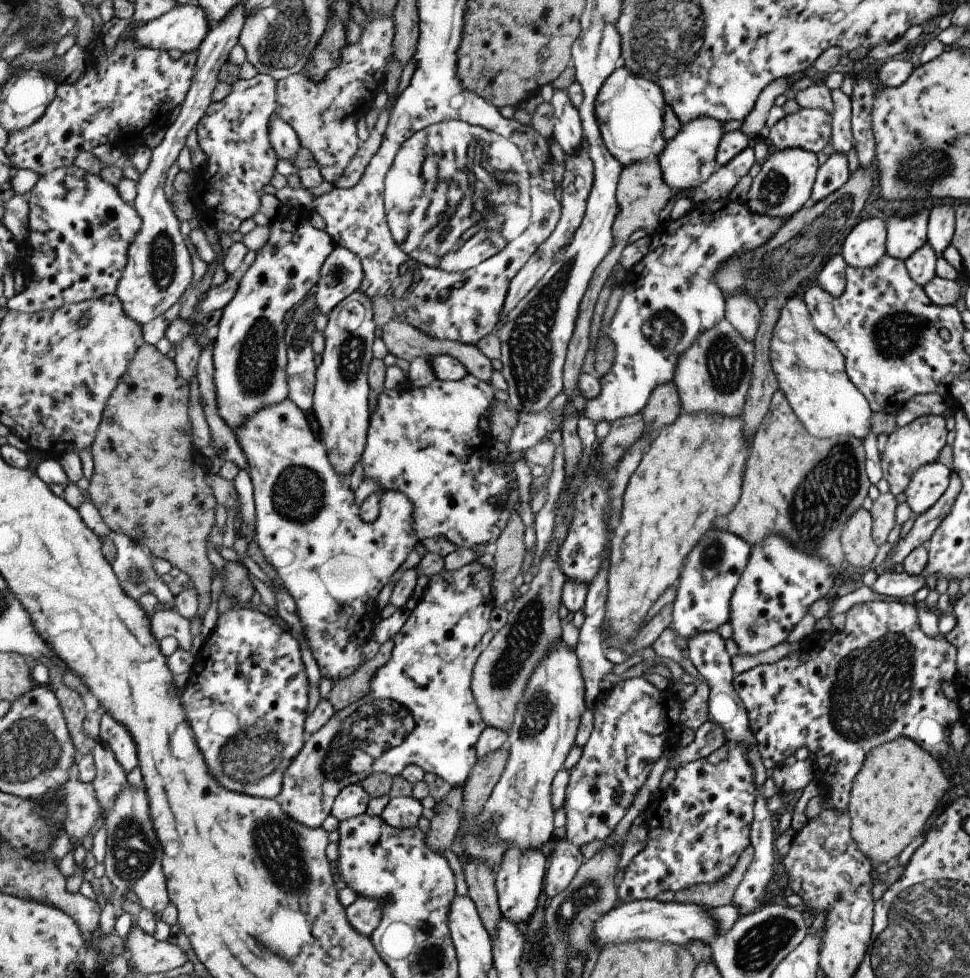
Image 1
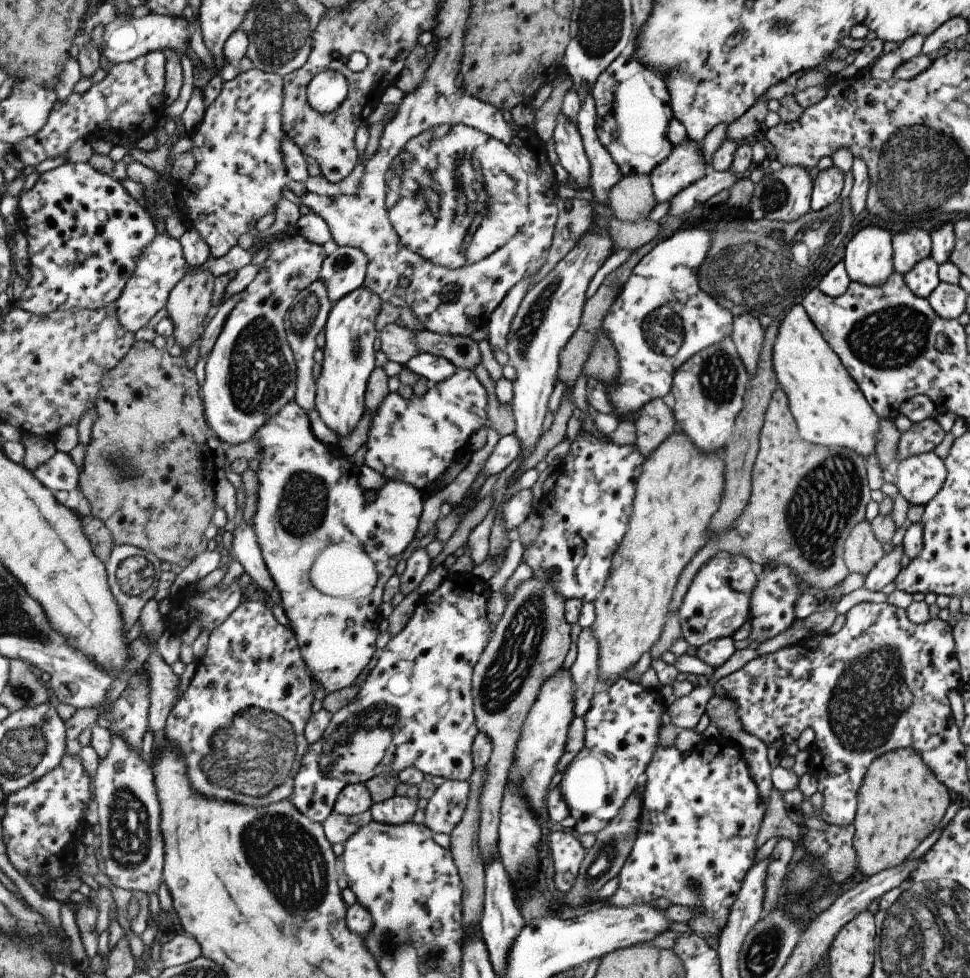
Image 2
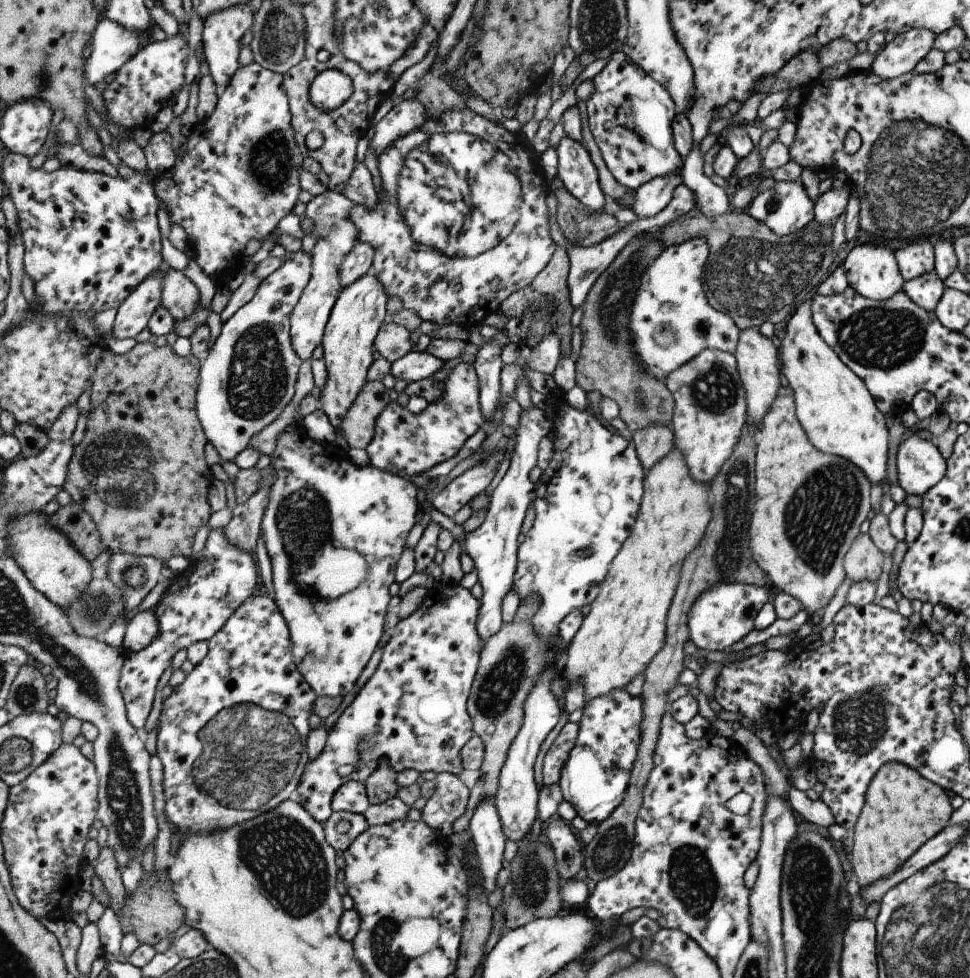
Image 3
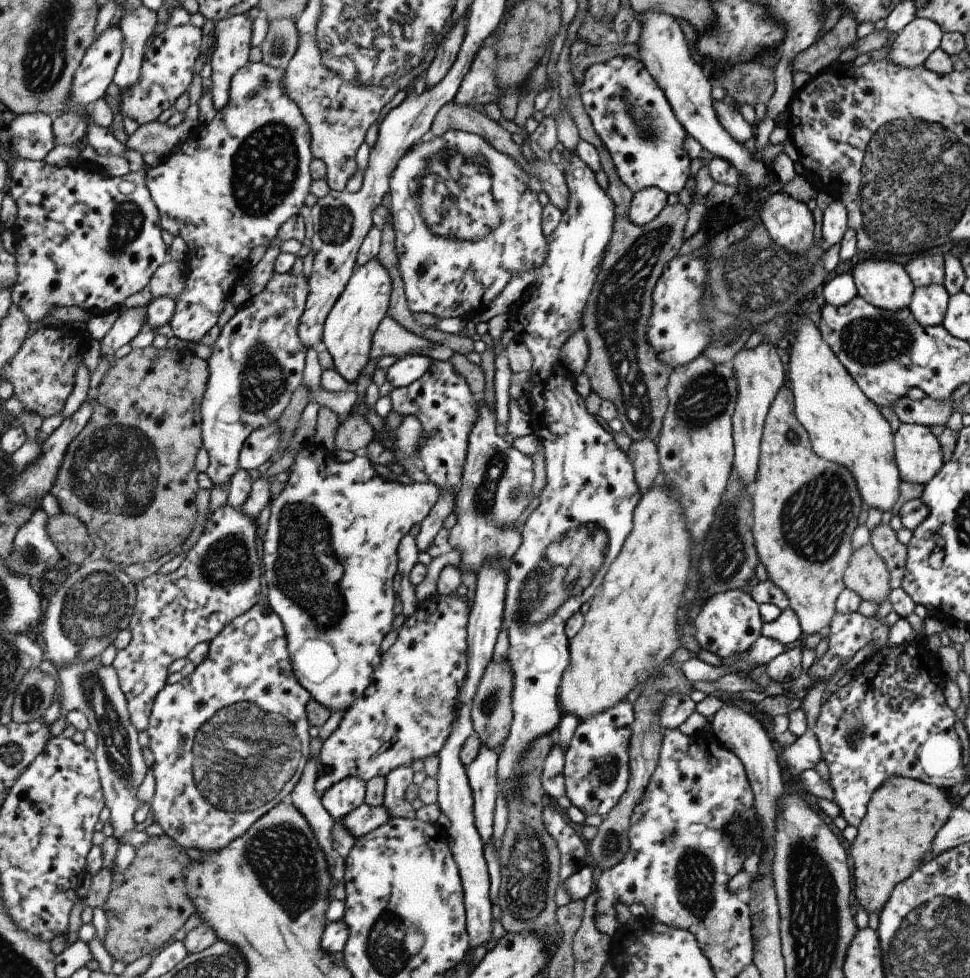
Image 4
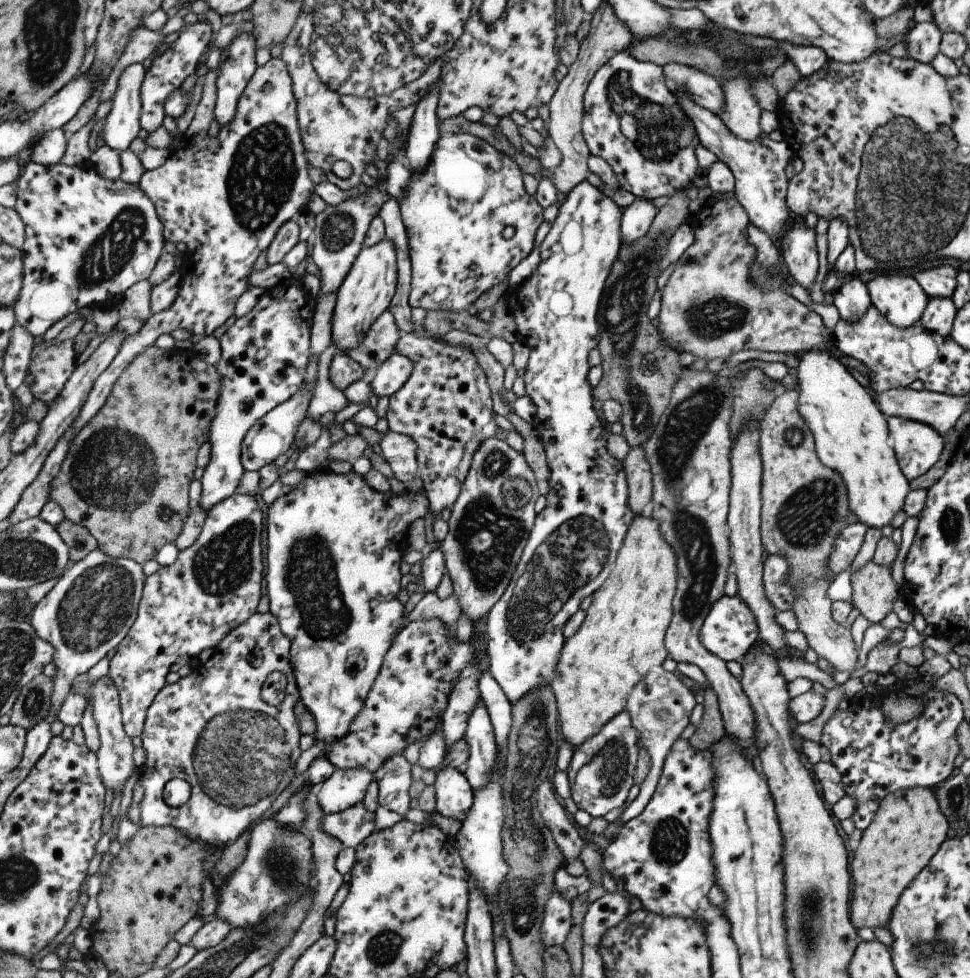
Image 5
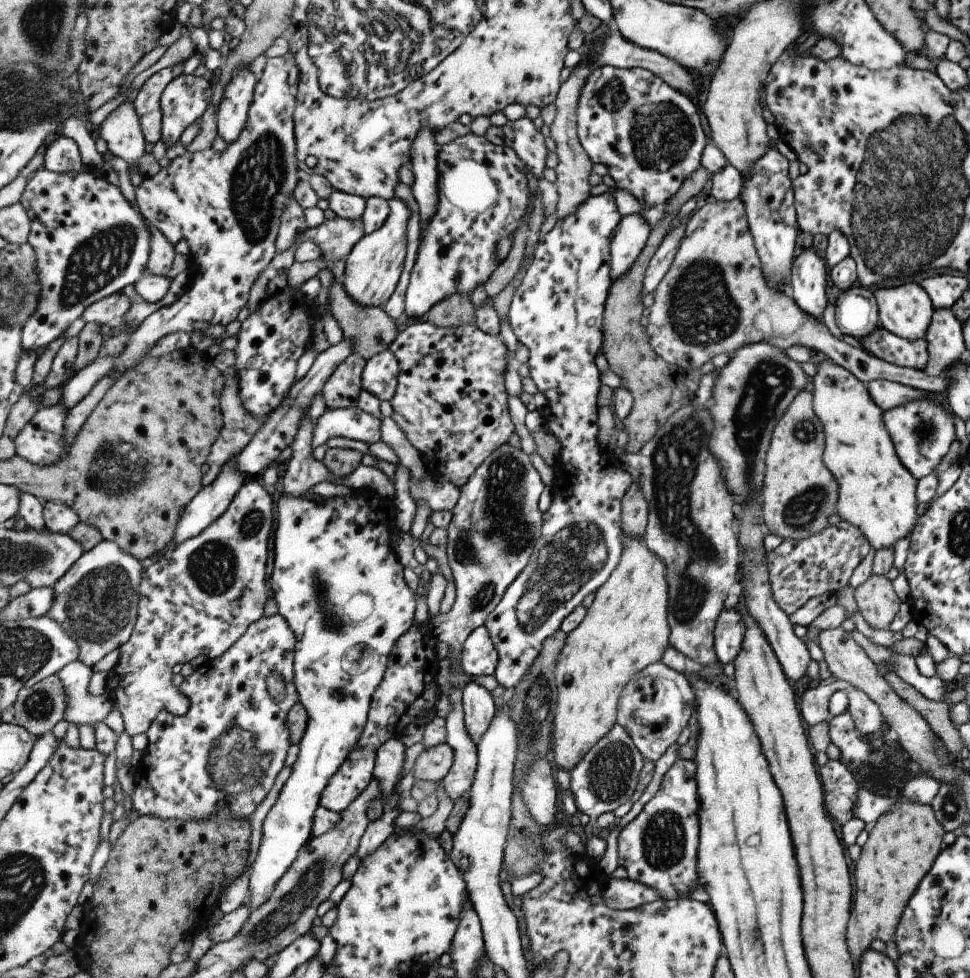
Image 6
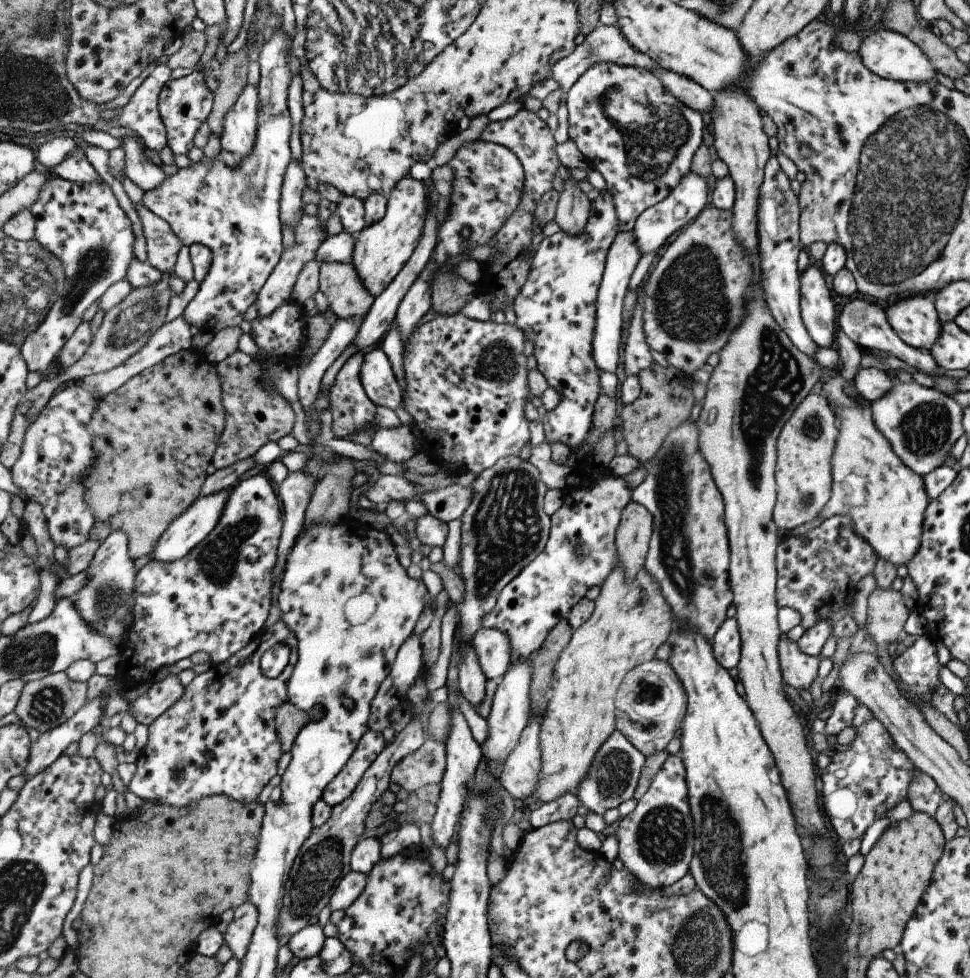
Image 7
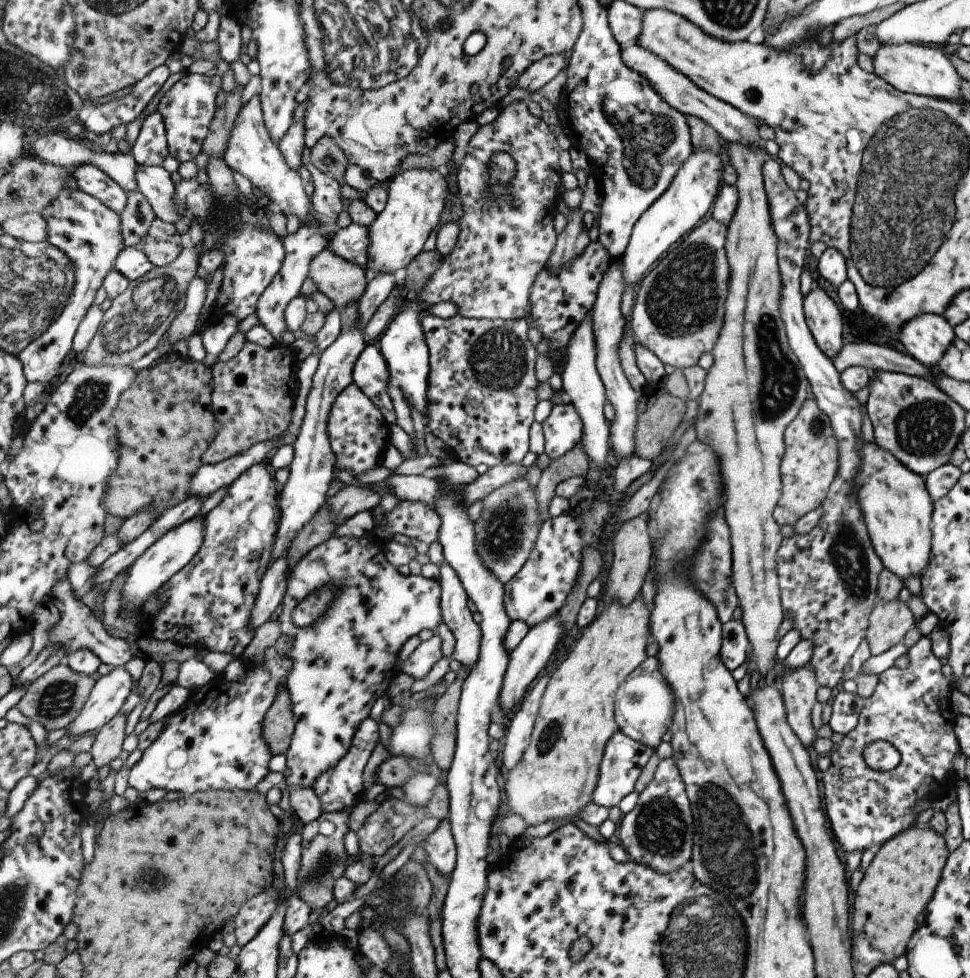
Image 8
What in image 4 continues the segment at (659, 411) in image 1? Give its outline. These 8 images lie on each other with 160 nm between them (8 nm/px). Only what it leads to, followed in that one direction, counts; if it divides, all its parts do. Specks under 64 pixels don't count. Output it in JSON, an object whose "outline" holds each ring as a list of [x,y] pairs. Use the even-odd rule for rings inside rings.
{"outline":[[[651,439],[631,441],[626,455],[634,470],[635,484],[644,493],[659,478],[660,464],[656,444]]]}

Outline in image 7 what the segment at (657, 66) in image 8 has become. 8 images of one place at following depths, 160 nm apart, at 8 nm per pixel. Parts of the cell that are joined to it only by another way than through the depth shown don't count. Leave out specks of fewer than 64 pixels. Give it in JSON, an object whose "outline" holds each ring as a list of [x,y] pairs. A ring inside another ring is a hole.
{"outline":[[[652,69],[651,72],[661,81],[661,84],[668,90],[679,102],[682,102],[690,109],[700,112],[706,112],[710,115],[712,107],[712,94],[701,88],[696,82],[684,76],[675,74],[665,69]]]}

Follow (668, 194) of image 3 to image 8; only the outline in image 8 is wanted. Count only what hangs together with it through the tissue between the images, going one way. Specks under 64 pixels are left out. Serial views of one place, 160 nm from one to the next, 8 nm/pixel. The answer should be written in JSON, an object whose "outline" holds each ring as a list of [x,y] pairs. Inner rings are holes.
{"outline":[[[621,257],[613,258],[606,272],[602,274],[601,284],[597,290],[597,300],[594,301],[593,313],[590,314],[590,323],[594,332],[595,368],[604,386],[606,399],[614,408],[613,422],[609,422],[608,439],[611,441],[613,456],[617,461],[622,456],[634,456],[633,431],[636,423],[636,402],[639,397],[639,394],[636,394],[629,386],[618,359],[618,344],[625,326],[628,325],[627,318],[619,311],[619,302],[621,302],[624,288]]]}

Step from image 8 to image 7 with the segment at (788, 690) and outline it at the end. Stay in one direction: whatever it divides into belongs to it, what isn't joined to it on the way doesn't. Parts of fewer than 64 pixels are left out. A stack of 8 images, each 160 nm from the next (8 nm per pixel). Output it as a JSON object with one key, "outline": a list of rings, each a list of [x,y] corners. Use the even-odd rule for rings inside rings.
{"outline":[[[781,633],[777,641],[778,663],[780,666],[782,682],[787,686],[792,686],[804,697],[807,698],[807,690],[809,689],[811,682],[813,682],[814,678],[816,677],[818,662],[822,658],[831,658],[838,638],[836,636],[831,635],[825,641],[825,644],[820,650],[820,653],[817,656],[811,656],[802,653],[798,649],[797,643],[787,638],[785,634],[786,633]]]}

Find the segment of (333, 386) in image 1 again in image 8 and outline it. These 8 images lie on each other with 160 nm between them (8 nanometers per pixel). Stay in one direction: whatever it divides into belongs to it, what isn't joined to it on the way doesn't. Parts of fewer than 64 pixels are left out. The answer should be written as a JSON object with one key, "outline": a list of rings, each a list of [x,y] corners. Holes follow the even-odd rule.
{"outline":[[[407,169],[395,175],[387,185],[388,203],[378,214],[370,230],[370,245],[368,250],[368,272],[371,276],[381,273],[395,274],[401,268],[408,266],[423,252],[427,238],[433,230],[439,229],[441,214],[445,208],[445,200],[449,194],[449,186],[445,176],[441,176],[436,169]]]}

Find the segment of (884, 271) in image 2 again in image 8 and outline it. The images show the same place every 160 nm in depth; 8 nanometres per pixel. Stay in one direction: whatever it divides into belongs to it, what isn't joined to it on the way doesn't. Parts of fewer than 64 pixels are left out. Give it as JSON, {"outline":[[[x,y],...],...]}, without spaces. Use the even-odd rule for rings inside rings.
{"outline":[[[923,313],[906,320],[896,340],[910,357],[931,367],[939,362],[954,338],[953,327],[941,315]]]}

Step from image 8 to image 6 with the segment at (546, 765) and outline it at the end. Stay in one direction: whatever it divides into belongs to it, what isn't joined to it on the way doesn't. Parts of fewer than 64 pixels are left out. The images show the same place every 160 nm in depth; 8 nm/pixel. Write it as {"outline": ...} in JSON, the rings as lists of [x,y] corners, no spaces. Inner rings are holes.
{"outline":[[[631,535],[622,548],[618,564],[607,577],[605,584],[593,593],[593,601],[586,608],[583,620],[571,631],[566,634],[563,648],[558,654],[558,659],[555,665],[555,689],[556,689],[556,704],[555,704],[555,729],[554,729],[554,748],[550,758],[555,769],[562,769],[569,773],[580,761],[581,758],[589,751],[591,746],[595,745],[597,740],[600,740],[607,732],[617,723],[618,699],[623,689],[627,685],[627,681],[633,678],[642,668],[648,664],[656,663],[660,660],[661,654],[668,646],[668,622],[666,619],[668,603],[668,590],[666,581],[666,566],[661,557],[652,553],[643,542],[642,538]]]}

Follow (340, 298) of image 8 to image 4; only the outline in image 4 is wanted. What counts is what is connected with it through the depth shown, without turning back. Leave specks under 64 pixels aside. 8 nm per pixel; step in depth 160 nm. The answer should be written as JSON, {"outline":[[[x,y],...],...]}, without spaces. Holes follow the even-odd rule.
{"outline":[[[387,315],[375,333],[374,348],[371,349],[370,357],[373,364],[382,356],[399,356],[400,359],[438,345],[440,344],[409,332],[397,320]]]}

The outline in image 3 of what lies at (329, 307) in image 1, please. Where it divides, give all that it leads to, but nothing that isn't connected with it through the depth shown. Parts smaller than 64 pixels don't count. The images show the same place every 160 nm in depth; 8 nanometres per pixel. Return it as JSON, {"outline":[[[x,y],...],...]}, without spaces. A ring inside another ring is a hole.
{"outline":[[[359,242],[349,251],[339,265],[342,287],[346,289],[360,278],[372,272],[375,251],[369,243]]]}

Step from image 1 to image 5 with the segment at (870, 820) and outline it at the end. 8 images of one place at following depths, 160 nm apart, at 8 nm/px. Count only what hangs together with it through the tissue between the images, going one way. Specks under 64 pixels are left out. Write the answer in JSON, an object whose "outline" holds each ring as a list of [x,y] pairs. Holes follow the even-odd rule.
{"outline":[[[930,788],[894,790],[879,800],[848,864],[853,879],[849,906],[855,930],[863,926],[886,928],[891,909],[901,891],[931,860],[939,845],[948,838],[948,831],[948,820],[939,810],[934,790]]]}

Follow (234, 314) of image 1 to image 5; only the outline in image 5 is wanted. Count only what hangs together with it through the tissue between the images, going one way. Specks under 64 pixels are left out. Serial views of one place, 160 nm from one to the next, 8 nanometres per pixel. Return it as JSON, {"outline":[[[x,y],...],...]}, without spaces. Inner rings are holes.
{"outline":[[[285,279],[275,288],[269,288],[258,303],[244,316],[239,317],[220,337],[222,357],[217,368],[222,374],[223,386],[218,398],[215,418],[211,423],[209,442],[212,444],[210,464],[201,477],[202,505],[208,512],[238,492],[243,475],[247,472],[242,461],[242,446],[251,427],[258,424],[274,408],[290,400],[303,386],[310,366],[311,324],[316,315],[317,298],[313,297],[297,279]]]}

